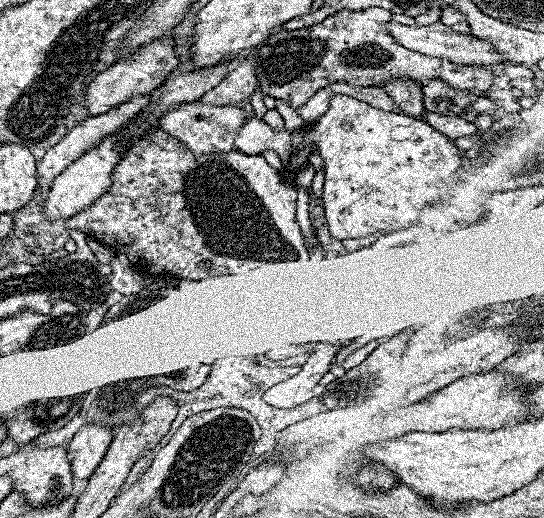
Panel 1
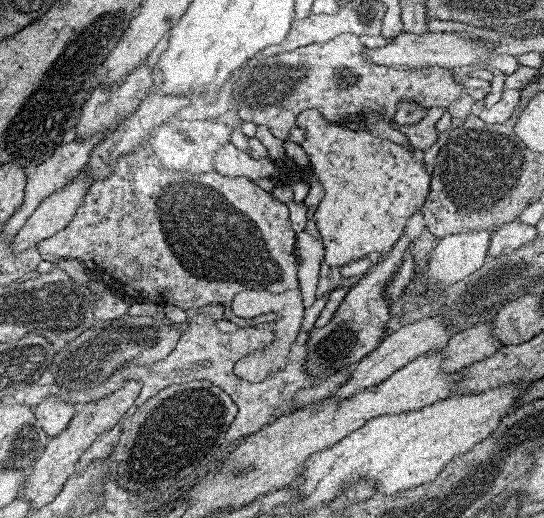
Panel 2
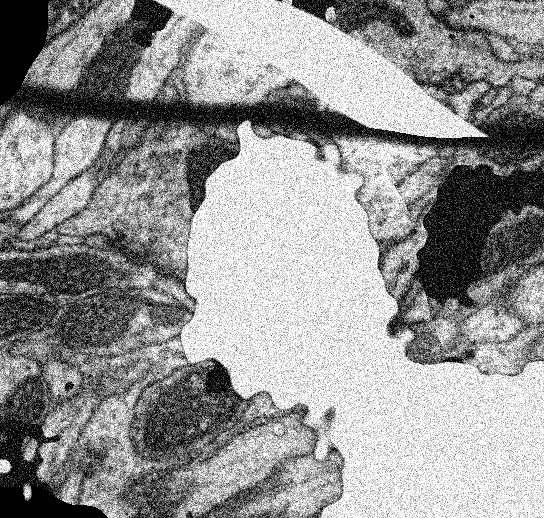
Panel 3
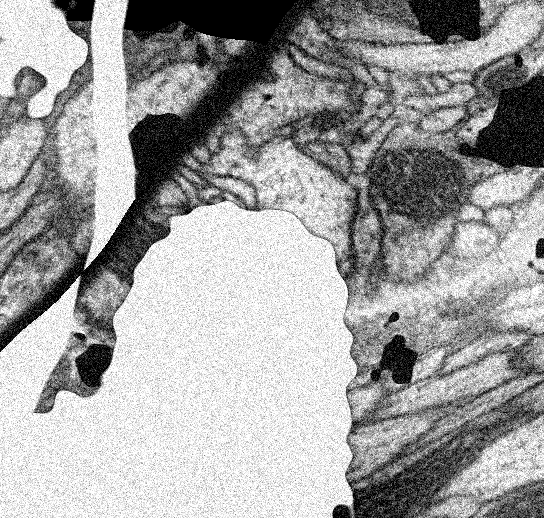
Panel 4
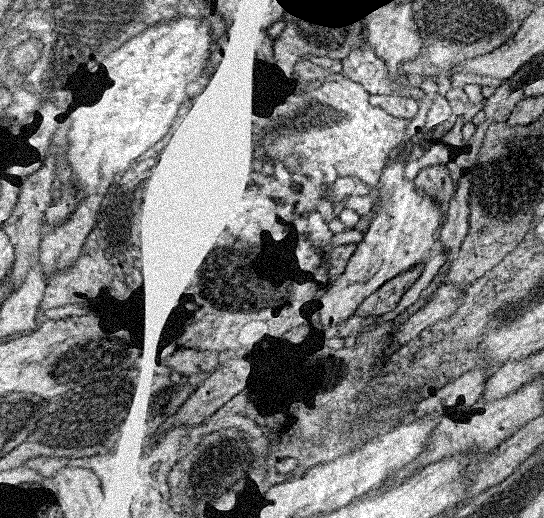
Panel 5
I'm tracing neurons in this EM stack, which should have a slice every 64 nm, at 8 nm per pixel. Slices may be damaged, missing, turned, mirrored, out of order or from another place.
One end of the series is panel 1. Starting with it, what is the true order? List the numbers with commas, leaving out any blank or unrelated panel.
1, 2, 3, 4, 5

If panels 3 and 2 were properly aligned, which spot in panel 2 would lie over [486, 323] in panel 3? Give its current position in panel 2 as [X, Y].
[506, 332]

